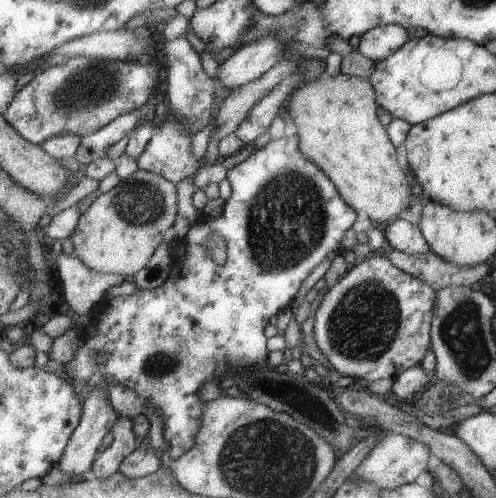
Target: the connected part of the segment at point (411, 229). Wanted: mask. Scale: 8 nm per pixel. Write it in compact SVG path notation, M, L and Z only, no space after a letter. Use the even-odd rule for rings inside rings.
M397 219L386 226L385 231L388 243L394 249L411 255L427 254L432 251L419 225L411 224L404 219Z

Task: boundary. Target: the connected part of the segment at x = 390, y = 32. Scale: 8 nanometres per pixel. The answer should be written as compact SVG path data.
M380 25L360 37L358 50L376 64L400 50L409 41L409 34L400 25Z

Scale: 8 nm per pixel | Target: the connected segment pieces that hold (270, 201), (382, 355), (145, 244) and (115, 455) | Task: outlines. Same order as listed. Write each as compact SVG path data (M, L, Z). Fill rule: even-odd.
M298 133L292 136L284 135L283 138L277 138L277 140L270 140L266 146L255 150L255 153L246 158L245 161L228 170L226 179L231 185L232 194L225 203L223 214L218 218L213 218L209 222L193 225L188 230L188 233L182 240L185 244L185 254L181 258L175 259L174 265L171 266L171 272L169 272L169 278L157 289L139 290L139 292L136 291L135 295L128 293L109 298L109 302L103 304L103 311L99 312L95 316L95 319L90 322L97 327L95 335L89 337L85 330L82 331L82 335L85 338L83 347L78 351L77 357L65 365L64 369L69 375L69 382L73 384L77 393L86 393L86 400L88 394L92 393L93 389L100 389L102 387L108 390L109 377L135 390L141 398L149 400L165 420L165 439L169 440L171 444L170 456L175 459L193 449L193 446L196 446L196 435L200 432L200 427L203 425L204 416L205 403L201 402L197 397L197 393L202 386L209 381L226 383L228 381L226 377L228 376L229 364L241 368L243 365L262 365L266 363L270 352L268 350L270 339L265 334L265 328L269 326L269 320L273 316L280 314L284 309L291 308L291 304L295 301L297 293L301 290L301 286L305 284L305 280L309 278L315 266L319 266L331 252L335 252L335 250L341 252L343 249L341 244L345 240L345 232L357 222L356 210L348 202L345 202L345 199L339 194L340 190L337 190L337 185L333 182L333 179L329 178L329 175L325 174L325 170L317 166L316 162L311 162L305 156L305 153L301 152ZM213 231L217 231L227 240L228 260L223 266L216 266L213 260L209 260L206 256L205 242L207 242L207 236ZM102 353L106 353L109 356L106 361L98 359Z
M371 255L367 257L367 260L363 260L361 264L355 265L349 272L337 281L323 297L323 300L316 308L314 314L314 339L319 348L327 354L327 358L333 363L333 366L341 372L343 376L350 377L354 382L359 379L365 379L368 382L373 380L381 380L381 378L395 379L399 374L403 374L405 370L413 368L413 366L420 365L429 346L431 346L431 318L436 316L436 300L437 290L433 288L429 283L421 282L420 278L415 278L412 274L407 274L404 270L401 270L394 262L389 260L388 256Z
M139 169L126 180L119 181L113 189L95 198L87 207L72 235L75 249L72 256L99 273L136 276L149 265L177 218L177 186L163 176Z
M120 416L116 426L112 429L114 434L112 444L97 458L92 471L86 474L86 479L106 480L113 477L120 471L121 464L129 457L129 454L138 448L132 417Z

